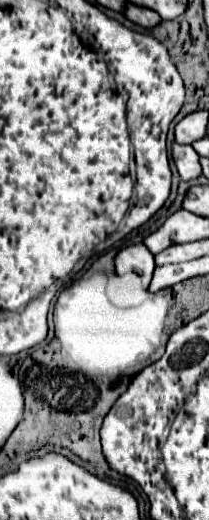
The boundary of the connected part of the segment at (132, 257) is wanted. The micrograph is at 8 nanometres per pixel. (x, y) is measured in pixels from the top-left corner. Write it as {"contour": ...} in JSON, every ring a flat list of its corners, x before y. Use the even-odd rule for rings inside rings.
{"contour":[[143,243,129,245,117,253,115,269,117,269,117,275,137,273,143,279,143,287,147,289,153,269,155,269,155,257,151,255,151,251]]}

